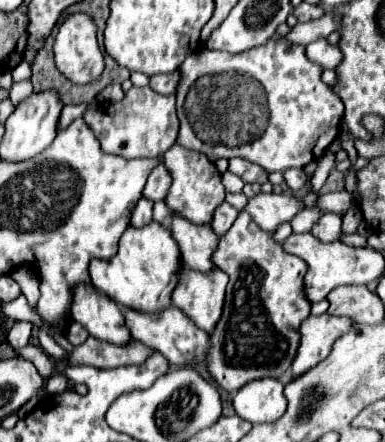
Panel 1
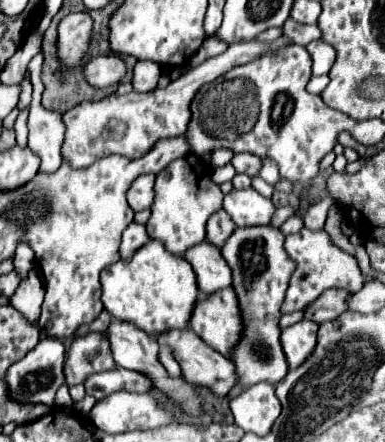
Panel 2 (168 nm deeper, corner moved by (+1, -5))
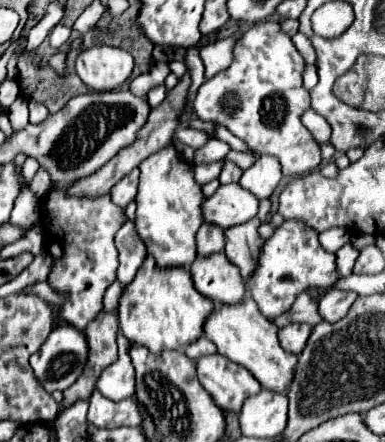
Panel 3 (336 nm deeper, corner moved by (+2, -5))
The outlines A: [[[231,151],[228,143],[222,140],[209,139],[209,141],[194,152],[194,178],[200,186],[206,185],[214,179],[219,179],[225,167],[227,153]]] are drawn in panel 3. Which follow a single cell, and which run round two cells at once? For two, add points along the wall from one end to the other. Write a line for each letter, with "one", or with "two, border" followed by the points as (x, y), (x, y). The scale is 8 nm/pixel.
A: two, border (223, 161), (218, 160), (195, 164)

